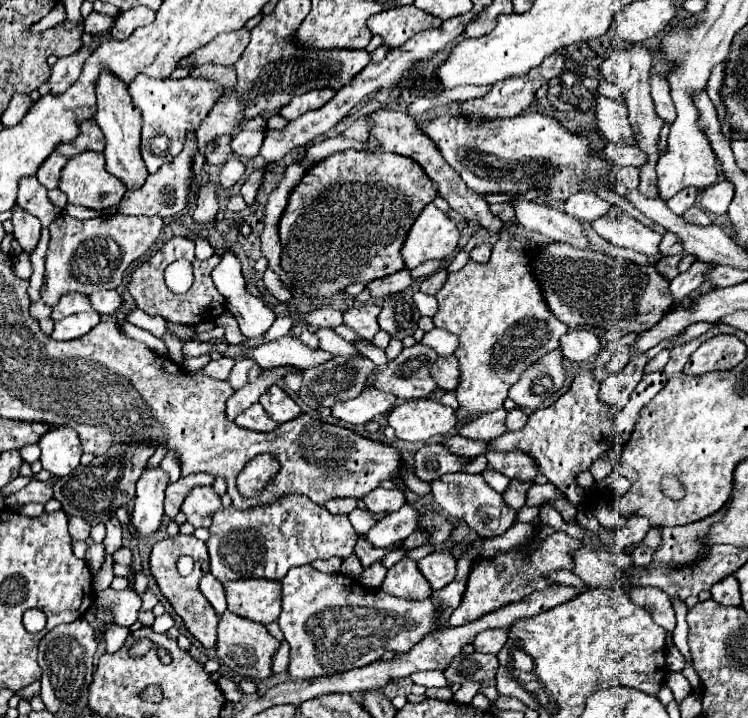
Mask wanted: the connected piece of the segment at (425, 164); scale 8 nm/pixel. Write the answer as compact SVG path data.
M380 108L372 114L374 118L374 124L370 128L370 134L376 136L380 142L382 142L382 148L386 152L394 152L394 154L404 154L412 160L416 160L422 170L426 172L426 176L436 184L438 188L438 196L442 196L452 210L460 212L464 218L468 220L474 220L478 222L482 228L486 228L490 234L498 234L504 226L504 222L500 218L496 218L492 212L490 212L490 204L476 192L472 192L470 188L466 188L466 184L460 180L460 174L456 170L450 168L450 164L440 156L440 152L436 152L434 144L426 140L426 136L420 132L420 128L416 128L416 120L414 116L408 116L404 112L396 112L396 110L390 110L390 108Z

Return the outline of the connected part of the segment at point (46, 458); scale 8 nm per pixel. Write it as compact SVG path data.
M68 426L52 428L40 438L38 446L42 448L40 454L42 468L56 478L68 476L68 472L72 472L80 464L82 448L74 428Z

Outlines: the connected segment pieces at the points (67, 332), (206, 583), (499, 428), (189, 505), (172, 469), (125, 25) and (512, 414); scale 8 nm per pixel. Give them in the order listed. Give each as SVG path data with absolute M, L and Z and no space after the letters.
M96 312L72 314L72 316L56 322L52 338L54 340L74 340L74 338L90 332L98 322L100 322L100 316L96 316Z
M208 572L202 580L200 580L200 590L206 596L206 600L212 604L212 608L216 610L218 616L224 614L226 610L226 596L224 596L224 588L222 582L214 580L214 576Z
M504 408L482 414L476 420L466 422L458 430L458 434L468 438L468 440L494 440L496 436L504 434L504 416L506 416Z
M196 486L192 488L192 492L188 492L188 496L184 498L182 504L182 512L186 514L186 520L194 526L194 528L208 528L210 526L210 518L216 510L222 508L220 496L214 492L212 486Z
M168 450L168 454L166 454L164 460L160 462L160 466L168 472L170 482L176 482L176 480L180 478L180 462L178 462L178 458L176 458L176 452Z
M146 6L130 8L130 10L118 14L116 24L112 26L112 28L114 28L112 34L114 34L116 40L124 40L124 38L128 38L136 28L150 24L154 18L156 18L156 12L150 10L150 8L146 8Z
M514 408L514 410L510 410L508 416L506 416L506 430L508 430L508 432L514 432L514 430L524 428L526 420L528 420L528 416L526 416L520 408Z

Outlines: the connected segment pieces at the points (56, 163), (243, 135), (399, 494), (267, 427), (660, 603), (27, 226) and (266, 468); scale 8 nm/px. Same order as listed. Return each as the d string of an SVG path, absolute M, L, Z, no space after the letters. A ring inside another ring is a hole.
M52 152L52 156L48 156L48 160L44 160L44 164L40 166L40 172L36 172L36 178L40 180L40 184L44 184L48 190L58 188L58 178L66 162L68 162L66 156Z
M242 130L238 132L232 142L230 142L230 148L236 156L242 156L242 158L256 158L258 152L260 152L260 146L262 146L262 140L264 140L264 134L262 132L248 132L248 130Z
M374 488L368 496L362 498L366 502L366 508L370 512L384 512L384 514L390 514L390 512L396 512L400 510L404 504L406 504L406 498L404 498L404 492L394 488L394 490L384 490L384 488Z
M254 404L252 408L244 410L240 416L236 416L234 422L236 426L254 430L254 432L274 432L278 428L276 422L268 420L268 414L264 412L264 408L260 408L260 404Z
M632 588L628 590L630 600L638 606L648 608L648 612L652 614L652 618L656 620L658 626L662 626L668 634L674 632L676 628L676 616L674 616L674 608L670 602L670 596L664 594L660 588Z
M12 208L12 224L14 224L14 238L22 246L22 252L32 254L40 240L40 220L36 216L28 216L26 212L20 212L20 208Z
M256 456L256 460L248 462L248 468L238 476L238 488L242 496L256 496L256 492L264 490L264 484L276 476L276 460L272 456Z

